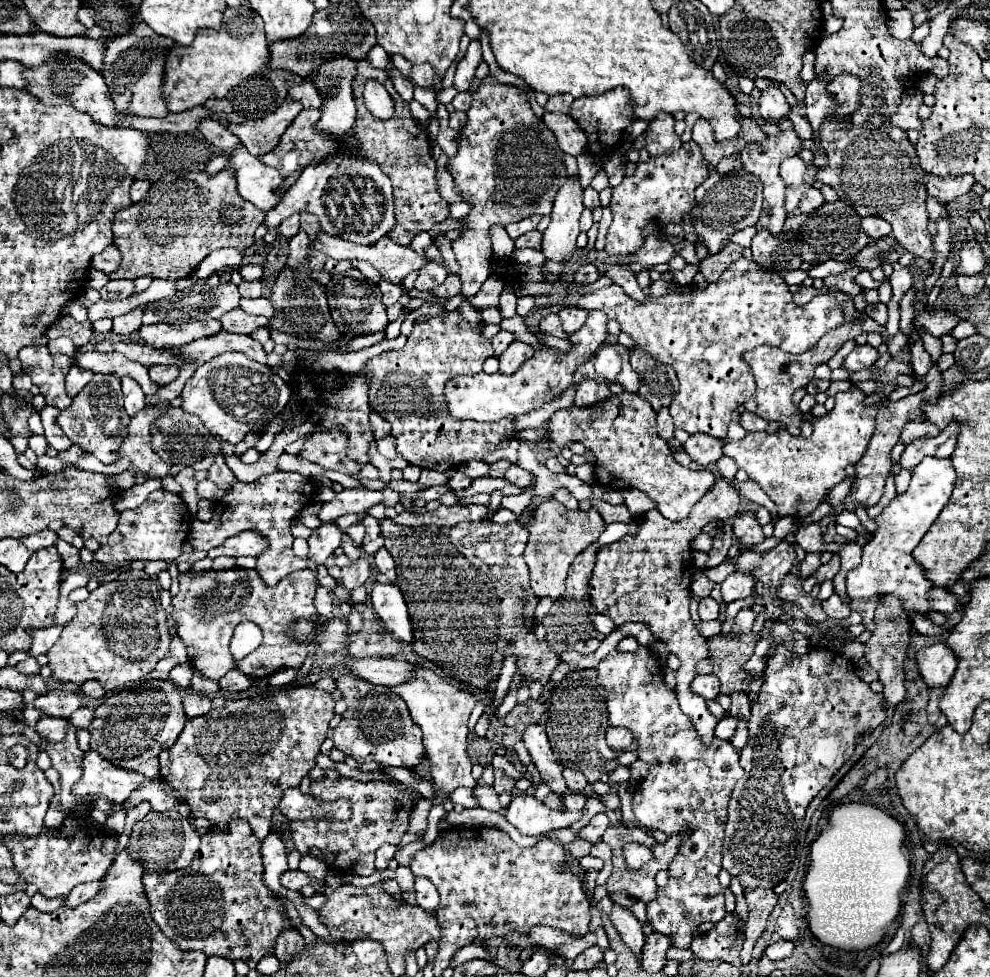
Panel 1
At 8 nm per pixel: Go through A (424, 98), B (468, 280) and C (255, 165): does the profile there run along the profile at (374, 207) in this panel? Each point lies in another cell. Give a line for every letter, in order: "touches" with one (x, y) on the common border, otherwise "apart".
A: apart
B: apart
C: touches (274, 206)

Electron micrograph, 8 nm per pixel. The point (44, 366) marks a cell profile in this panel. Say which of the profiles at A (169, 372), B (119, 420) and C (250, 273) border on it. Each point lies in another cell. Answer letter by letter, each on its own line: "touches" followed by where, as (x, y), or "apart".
A: apart
B: touches (68, 405)
C: apart

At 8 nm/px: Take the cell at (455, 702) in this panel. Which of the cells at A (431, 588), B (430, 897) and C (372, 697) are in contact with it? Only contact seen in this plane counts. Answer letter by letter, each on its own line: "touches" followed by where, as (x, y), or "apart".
A: touches (461, 684)
B: apart
C: touches (412, 719)

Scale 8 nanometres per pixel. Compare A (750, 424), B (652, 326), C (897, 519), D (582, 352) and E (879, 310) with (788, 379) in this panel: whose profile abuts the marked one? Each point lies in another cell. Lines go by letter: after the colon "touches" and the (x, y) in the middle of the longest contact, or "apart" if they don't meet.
A: touches (762, 416)
B: touches (786, 351)
C: apart
D: apart
E: touches (873, 320)

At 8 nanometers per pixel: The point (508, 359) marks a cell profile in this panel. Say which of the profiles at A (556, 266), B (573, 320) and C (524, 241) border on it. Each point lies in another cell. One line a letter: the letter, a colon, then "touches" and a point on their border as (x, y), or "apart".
A: apart
B: apart
C: apart

